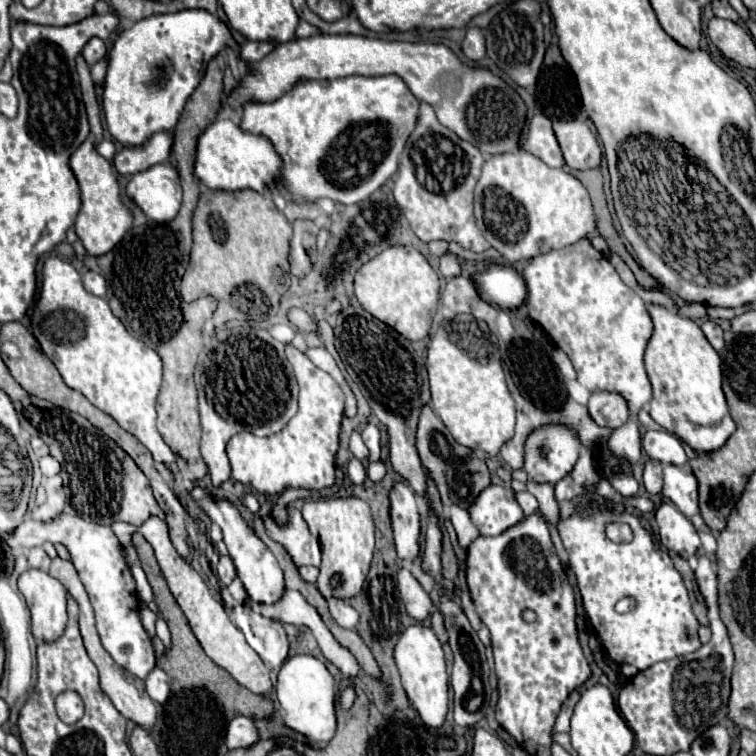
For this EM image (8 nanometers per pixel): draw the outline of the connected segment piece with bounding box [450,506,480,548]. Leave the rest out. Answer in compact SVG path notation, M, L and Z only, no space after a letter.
M452 506L450 508L450 520L454 524L454 530L458 534L458 540L460 540L462 548L468 548L470 542L480 536L478 528L472 524L472 520L470 520L470 516L468 516L466 510L462 510L458 506Z

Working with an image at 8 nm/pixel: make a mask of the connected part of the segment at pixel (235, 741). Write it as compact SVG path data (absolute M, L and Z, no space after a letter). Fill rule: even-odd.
M236 716L228 728L226 728L226 744L228 748L248 748L252 744L260 742L260 734L258 728L254 724L252 718L246 716Z

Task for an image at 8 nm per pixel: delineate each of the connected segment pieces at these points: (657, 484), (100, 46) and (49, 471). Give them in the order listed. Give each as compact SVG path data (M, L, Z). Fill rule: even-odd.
M648 462L644 468L644 486L648 494L660 494L662 492L662 466L658 462Z
M92 38L92 40L82 48L82 56L84 56L84 60L86 60L90 66L94 66L98 60L102 60L102 58L106 56L106 46L104 46L104 42L102 42L100 38Z
M42 456L40 458L40 470L44 476L54 476L54 474L60 474L60 464L54 456Z

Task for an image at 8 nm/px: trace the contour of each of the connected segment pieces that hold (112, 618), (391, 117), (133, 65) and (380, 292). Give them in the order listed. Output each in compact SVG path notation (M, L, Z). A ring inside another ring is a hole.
M62 513L50 522L38 522L28 518L22 526L18 526L14 534L6 538L6 542L12 548L32 548L42 546L44 542L64 544L92 602L96 614L96 630L106 652L114 658L116 664L120 664L124 670L142 680L152 672L152 668L156 666L156 656L152 640L140 622L136 582L124 560L124 550L110 526L96 524L92 518L83 518L79 514Z
M388 74L388 76L376 76L376 78L366 78L366 76L346 76L346 78L336 78L336 80L302 80L296 82L292 86L290 92L286 92L284 96L280 96L274 102L250 102L244 106L244 120L242 120L242 128L246 132L252 134L262 134L266 138L272 140L276 152L280 154L280 158L284 160L284 168L282 168L282 178L276 190L282 190L286 198L292 196L294 202L316 202L318 198L330 198L334 202L342 202L342 204L354 204L360 202L362 198L368 198L372 192L376 192L398 168L398 156L404 150L404 144L408 140L408 136L412 134L416 120L418 120L418 108L420 108L420 100L410 92L410 88L404 84L404 80L396 74Z
M202 8L148 16L120 32L108 54L104 84L106 126L114 140L140 146L158 130L174 130L186 100L204 78L206 64L226 48L240 50L230 28Z
M386 248L382 254L378 254L378 258L372 258L356 272L354 288L362 308L380 322L394 328L404 338L418 342L428 336L438 306L440 280L428 260L416 248Z

